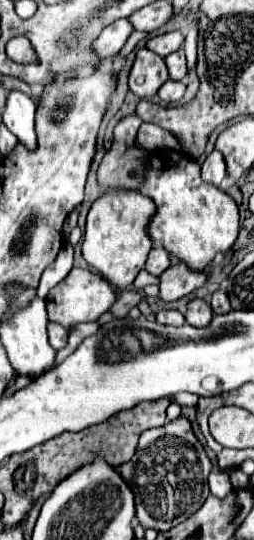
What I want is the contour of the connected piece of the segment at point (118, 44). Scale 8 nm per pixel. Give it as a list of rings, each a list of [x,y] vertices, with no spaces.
[[[126,18],[116,20],[114,24],[106,26],[100,36],[92,42],[92,50],[96,52],[96,56],[100,58],[108,58],[108,56],[116,56],[120,52],[120,48],[126,44],[128,36],[132,34],[132,26],[128,24]]]

